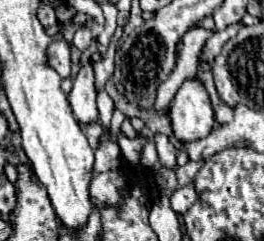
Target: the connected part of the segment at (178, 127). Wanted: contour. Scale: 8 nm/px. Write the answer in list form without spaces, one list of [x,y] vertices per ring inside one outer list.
[[[195,79],[185,81],[169,107],[169,117],[173,133],[179,141],[191,143],[207,137],[215,125],[215,119],[205,87]]]

